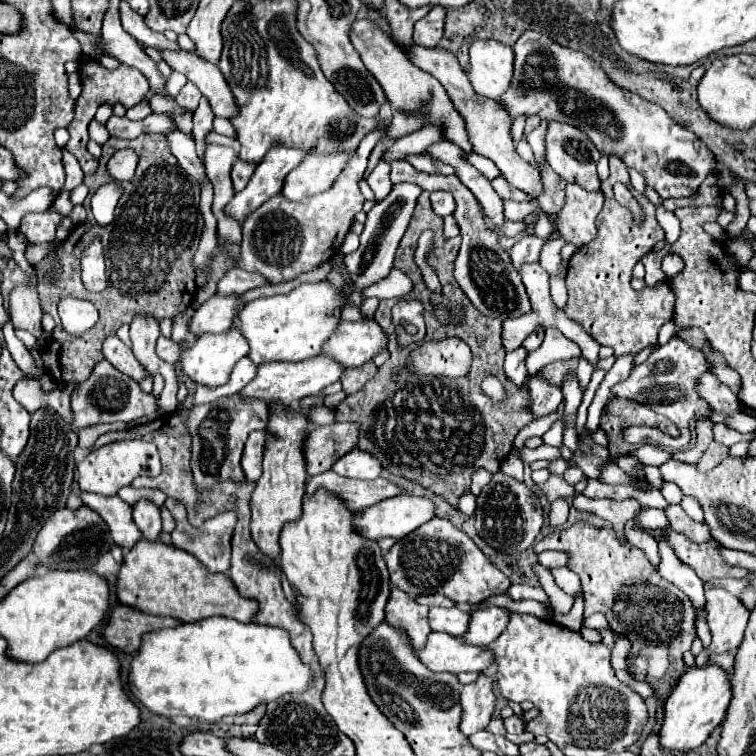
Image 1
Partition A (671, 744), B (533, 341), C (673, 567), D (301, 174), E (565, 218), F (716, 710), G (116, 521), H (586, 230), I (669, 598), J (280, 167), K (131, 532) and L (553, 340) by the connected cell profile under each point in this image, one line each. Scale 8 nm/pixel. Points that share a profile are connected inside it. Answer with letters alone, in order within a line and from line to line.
A F
B
C
D
E H
G K
I
J
L

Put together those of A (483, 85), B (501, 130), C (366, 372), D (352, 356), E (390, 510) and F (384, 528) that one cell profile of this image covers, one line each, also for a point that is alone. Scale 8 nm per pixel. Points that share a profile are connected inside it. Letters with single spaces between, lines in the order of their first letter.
A
B
C
D
E F

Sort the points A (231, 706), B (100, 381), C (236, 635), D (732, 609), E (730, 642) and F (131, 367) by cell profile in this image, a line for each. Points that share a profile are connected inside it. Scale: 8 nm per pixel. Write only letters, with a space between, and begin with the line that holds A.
A C
B
D E
F

